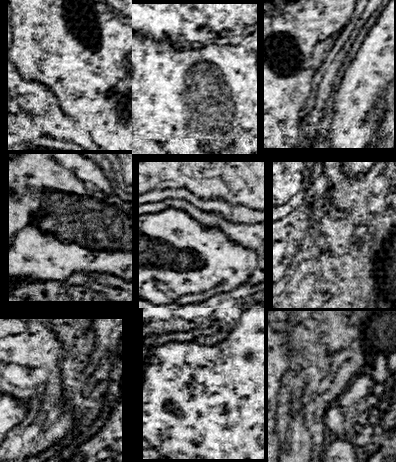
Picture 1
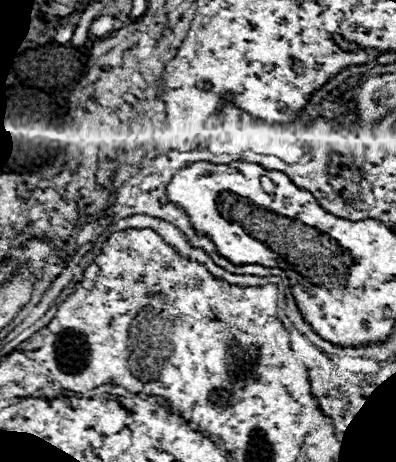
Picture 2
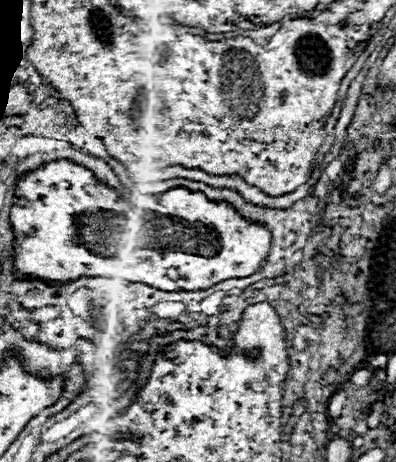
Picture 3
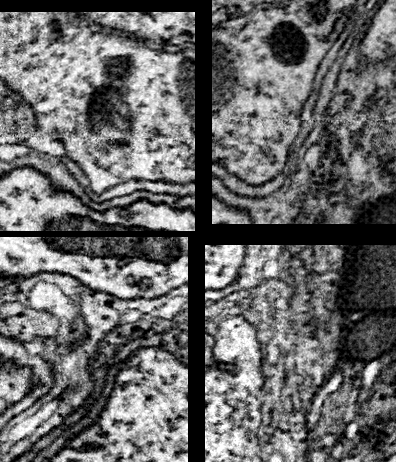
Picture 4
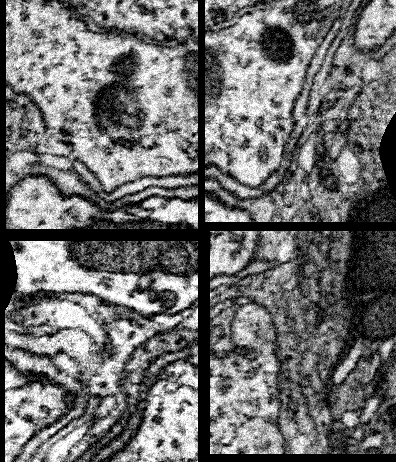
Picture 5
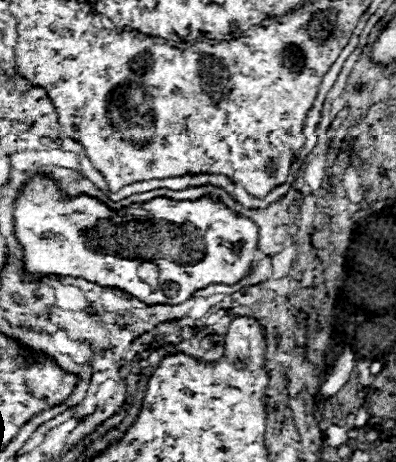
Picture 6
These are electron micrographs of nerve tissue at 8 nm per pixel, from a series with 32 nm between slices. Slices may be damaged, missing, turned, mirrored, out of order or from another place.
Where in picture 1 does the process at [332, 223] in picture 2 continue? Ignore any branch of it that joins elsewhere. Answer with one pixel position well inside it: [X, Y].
[53, 215]

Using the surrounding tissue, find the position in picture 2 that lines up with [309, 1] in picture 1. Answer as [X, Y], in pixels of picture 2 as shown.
[30, 392]

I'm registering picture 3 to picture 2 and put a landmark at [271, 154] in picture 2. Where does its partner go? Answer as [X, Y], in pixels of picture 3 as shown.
[179, 302]

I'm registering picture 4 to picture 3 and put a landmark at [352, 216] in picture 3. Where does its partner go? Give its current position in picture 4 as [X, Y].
[332, 203]

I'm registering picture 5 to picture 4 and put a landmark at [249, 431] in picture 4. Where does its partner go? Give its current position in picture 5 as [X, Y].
[271, 414]

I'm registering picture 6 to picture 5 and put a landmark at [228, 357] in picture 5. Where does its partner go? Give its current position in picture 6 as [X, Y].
[220, 367]

